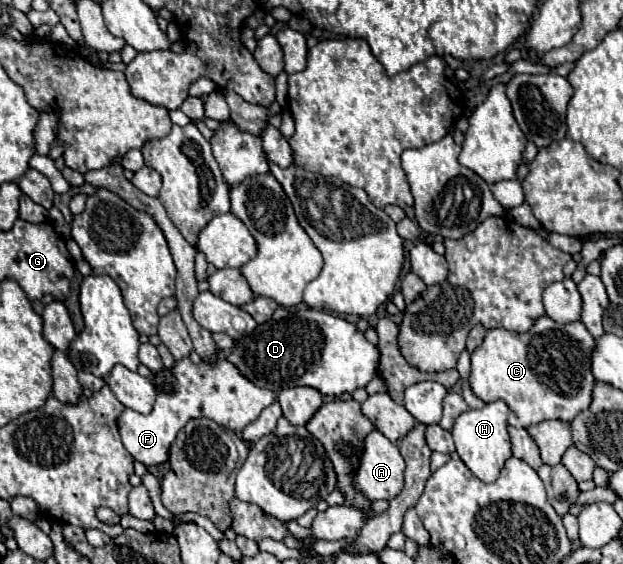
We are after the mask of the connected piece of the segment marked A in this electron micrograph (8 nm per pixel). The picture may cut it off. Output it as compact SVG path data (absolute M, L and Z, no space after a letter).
M377 429L365 439L361 467L355 475L355 485L371 499L395 499L405 485L405 459L395 443L391 443Z

